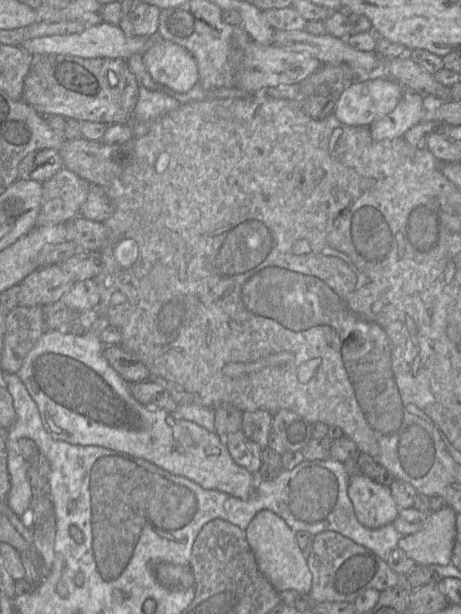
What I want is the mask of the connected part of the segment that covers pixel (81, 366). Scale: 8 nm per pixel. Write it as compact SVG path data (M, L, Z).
M96 312L96 318L90 318L91 327L87 331L87 333L83 336L76 336L64 332L63 330L47 330L35 343L33 348L29 351L26 357L23 360L23 364L20 370L16 373L24 385L26 386L30 396L36 403L41 420L43 423L43 427L50 434L50 436L55 440L64 441L66 443L72 445L80 445L80 446L98 446L102 448L106 448L108 450L119 451L122 453L126 453L130 456L134 456L140 459L144 459L146 461L155 464L156 466L174 474L188 478L189 480L194 481L199 484L202 488L207 490L218 490L224 493L227 493L231 496L237 497L242 500L246 500L249 498L251 493L253 492L257 477L250 473L244 467L237 465L232 459L229 450L226 446L225 440L221 438L217 433L206 430L205 428L199 426L196 423L191 421L178 419L174 414L167 412L163 409L154 409L139 403L132 396L130 387L131 385L125 381L107 362L104 357L104 345L101 342L100 334L101 332L109 326L108 320L104 316L100 316Z

